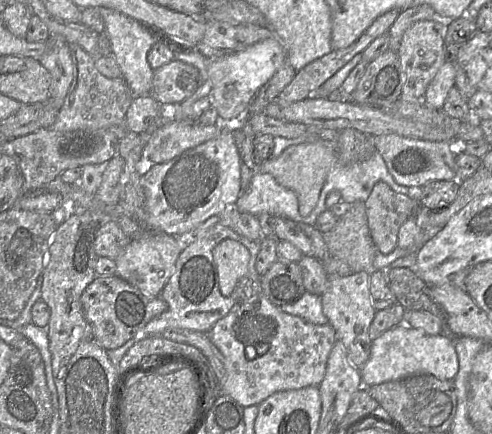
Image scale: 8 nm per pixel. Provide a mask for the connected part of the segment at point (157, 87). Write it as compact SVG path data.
M173 60L153 71L151 95L161 105L178 106L201 86L199 70Z

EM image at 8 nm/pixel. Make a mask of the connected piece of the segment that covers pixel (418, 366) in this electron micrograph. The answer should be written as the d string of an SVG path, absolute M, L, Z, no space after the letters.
M398 324L371 341L370 357L360 370L365 387L429 374L441 380L453 380L459 371L454 339L442 333L429 335L411 326Z

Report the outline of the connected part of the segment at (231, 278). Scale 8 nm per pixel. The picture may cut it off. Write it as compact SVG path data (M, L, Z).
M223 240L213 250L218 284L221 294L228 297L238 280L247 272L250 254L239 242Z

